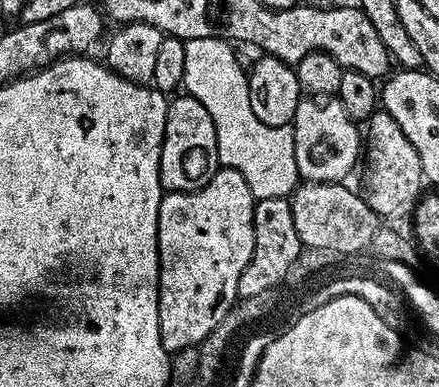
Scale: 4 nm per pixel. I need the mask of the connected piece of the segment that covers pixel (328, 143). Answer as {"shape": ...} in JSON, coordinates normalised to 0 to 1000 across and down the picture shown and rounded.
{"shape":[[[699,248],[679,264],[674,297],[667,307],[670,367],[674,370],[674,432],[681,460],[690,470],[718,468],[720,473],[779,473],[788,455],[806,437],[806,424],[818,424],[829,395],[829,354],[820,341],[818,315],[797,305],[793,287],[784,287],[784,266],[774,266],[768,248],[727,256]]]}

